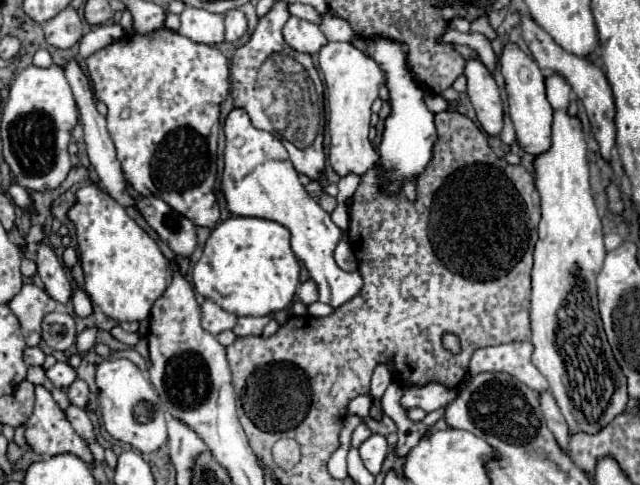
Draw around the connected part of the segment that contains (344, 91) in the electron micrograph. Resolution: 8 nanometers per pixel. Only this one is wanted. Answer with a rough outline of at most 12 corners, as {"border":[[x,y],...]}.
{"border":[[327,43],[329,165],[365,175],[383,71],[351,43]]}

